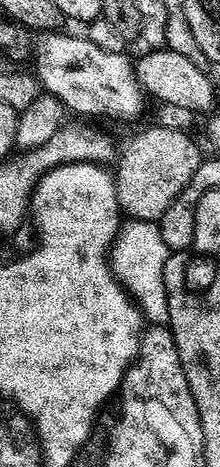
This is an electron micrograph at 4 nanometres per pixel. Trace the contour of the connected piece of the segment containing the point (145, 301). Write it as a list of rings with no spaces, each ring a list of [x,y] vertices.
[[[128,220],[115,247],[114,273],[123,288],[135,300],[144,320],[150,326],[167,326],[169,321],[168,297],[165,293],[164,267],[171,252],[161,238],[154,220]]]

